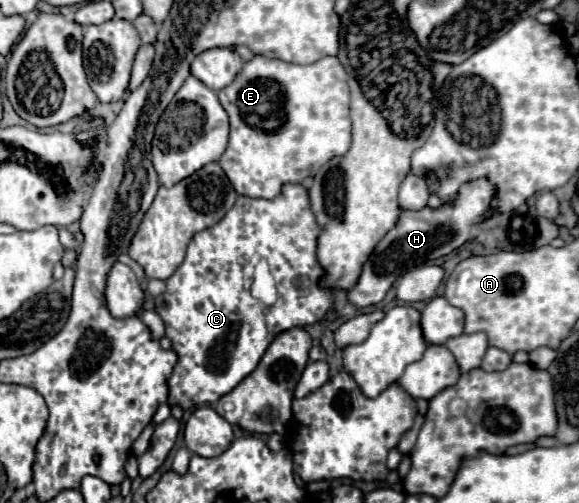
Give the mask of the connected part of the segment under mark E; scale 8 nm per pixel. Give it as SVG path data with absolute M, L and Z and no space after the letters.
M255 55L243 65L233 83L217 93L217 97L231 123L229 145L219 159L219 165L239 195L273 199L281 193L285 183L301 183L305 177L315 175L329 159L349 151L349 87L345 69L337 57L325 57L311 65L295 65Z

